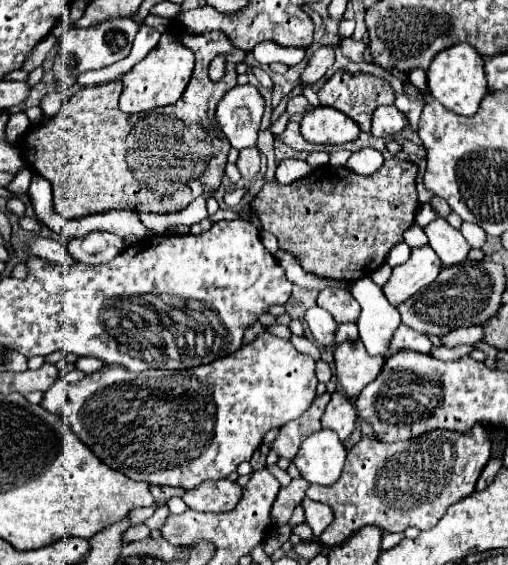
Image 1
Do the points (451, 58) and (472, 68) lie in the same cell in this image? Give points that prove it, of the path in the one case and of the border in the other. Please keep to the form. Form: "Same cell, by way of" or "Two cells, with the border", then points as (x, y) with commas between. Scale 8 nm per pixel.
Same cell, by way of (461, 65)

